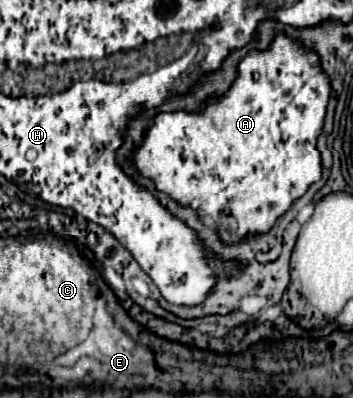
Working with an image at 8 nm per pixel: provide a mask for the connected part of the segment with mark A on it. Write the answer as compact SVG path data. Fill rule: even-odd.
M278 32L276 38L270 42L270 46L266 50L248 50L248 54L244 56L244 60L238 64L238 74L236 80L232 82L232 86L228 88L228 92L224 92L218 98L208 98L204 104L202 112L186 112L186 110L178 110L178 112L158 112L152 118L152 124L148 128L148 132L142 136L142 142L136 146L136 150L130 156L130 162L134 164L134 168L148 180L154 182L156 190L166 192L174 202L182 204L182 206L190 206L192 210L198 212L200 218L214 218L216 222L216 230L222 242L240 242L248 236L258 236L258 234L266 234L272 230L272 226L276 224L276 220L292 206L292 202L296 202L298 198L302 198L306 194L306 190L318 182L322 178L322 158L320 152L316 150L316 140L322 134L322 126L324 126L324 116L326 116L326 106L328 106L328 98L330 98L330 78L322 68L320 56L306 48L302 42L296 42L294 38L286 36L284 32ZM220 218L226 218L224 222L220 222Z

